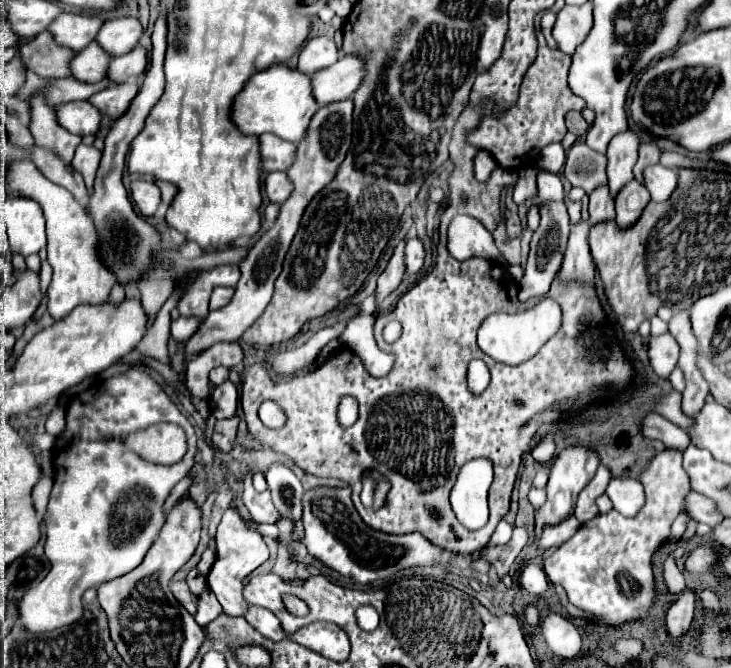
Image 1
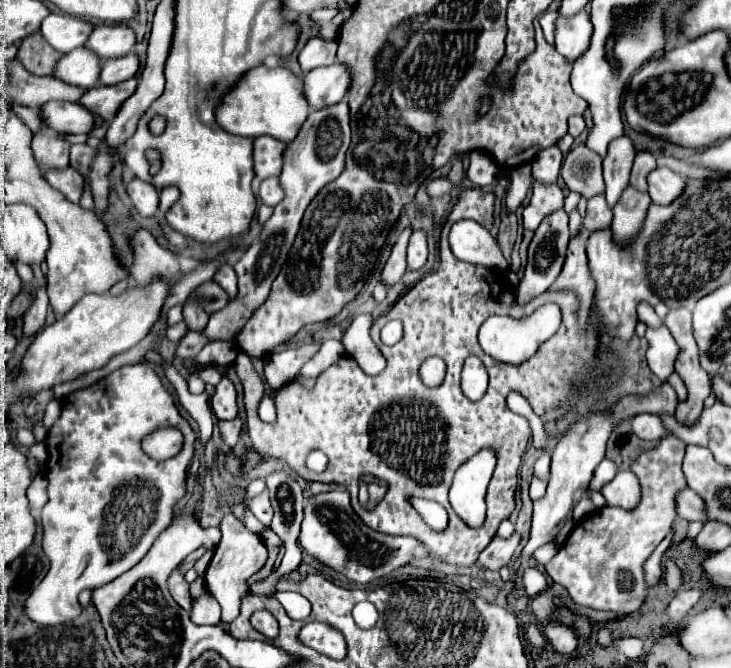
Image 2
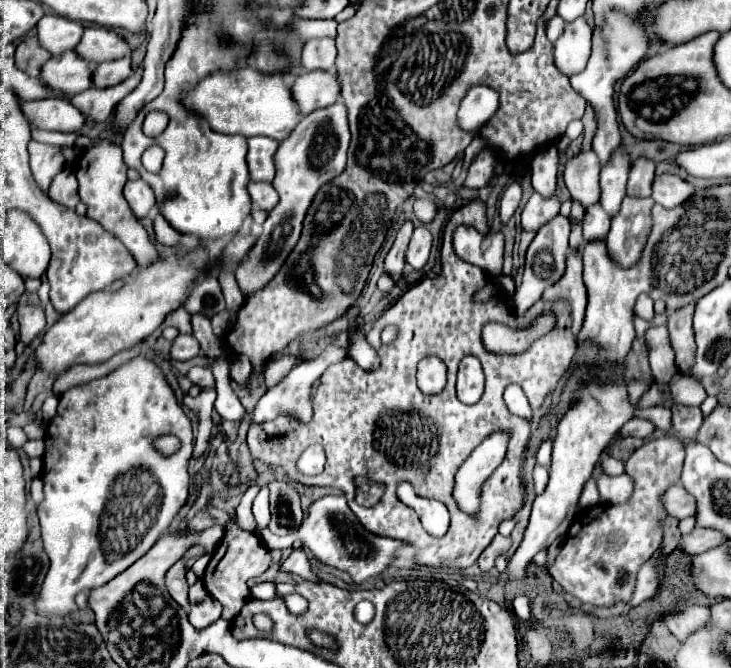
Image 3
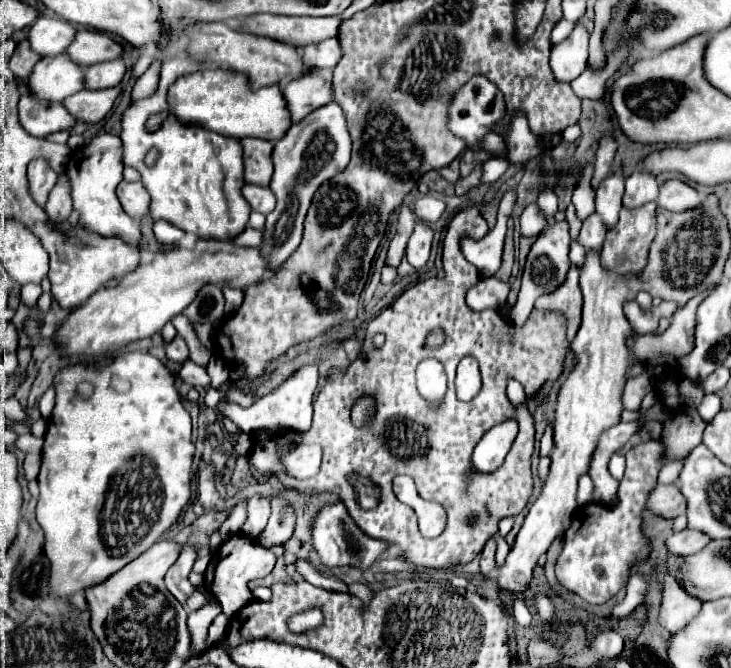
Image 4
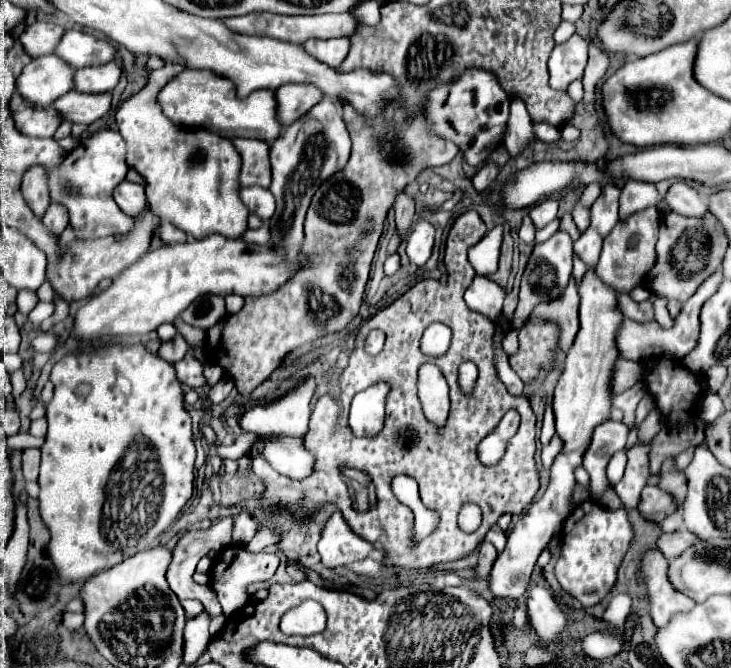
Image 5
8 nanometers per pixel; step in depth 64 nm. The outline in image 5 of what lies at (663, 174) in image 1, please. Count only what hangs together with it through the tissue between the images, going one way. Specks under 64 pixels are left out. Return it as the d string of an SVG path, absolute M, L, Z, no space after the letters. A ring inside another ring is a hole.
M674 182L668 188L664 202L672 212L684 214L684 216L704 216L704 212L708 210L708 204L700 198L698 190L684 182Z

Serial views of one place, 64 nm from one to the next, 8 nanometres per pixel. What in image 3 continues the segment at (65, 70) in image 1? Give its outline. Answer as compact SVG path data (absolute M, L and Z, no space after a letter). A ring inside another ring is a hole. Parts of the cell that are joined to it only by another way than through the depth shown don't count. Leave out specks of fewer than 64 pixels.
M26 36L16 48L16 66L24 72L40 72L40 68L52 58L52 54L40 46L38 38Z

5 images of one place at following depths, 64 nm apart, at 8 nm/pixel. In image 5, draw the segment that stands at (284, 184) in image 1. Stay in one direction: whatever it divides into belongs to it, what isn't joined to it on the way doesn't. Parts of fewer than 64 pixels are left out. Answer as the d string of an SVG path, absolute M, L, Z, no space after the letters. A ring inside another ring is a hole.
M248 186L240 190L240 198L242 202L248 206L250 212L258 212L258 216L262 220L268 220L274 214L274 198L272 192L260 186Z

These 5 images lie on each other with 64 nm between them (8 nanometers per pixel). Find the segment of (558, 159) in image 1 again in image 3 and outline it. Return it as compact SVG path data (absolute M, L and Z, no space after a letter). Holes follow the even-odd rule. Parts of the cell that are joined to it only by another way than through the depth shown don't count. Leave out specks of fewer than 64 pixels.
M548 146L540 150L530 160L532 170L532 186L542 196L550 196L556 190L556 174L558 174L558 148Z

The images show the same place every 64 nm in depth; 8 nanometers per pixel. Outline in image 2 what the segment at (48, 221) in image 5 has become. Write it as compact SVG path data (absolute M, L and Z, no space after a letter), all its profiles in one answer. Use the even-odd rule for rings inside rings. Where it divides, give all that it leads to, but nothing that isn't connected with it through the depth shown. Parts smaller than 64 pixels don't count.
M72 166L62 168L62 170L48 170L46 180L56 190L60 190L68 200L72 200L72 202L80 200L82 190L84 190L84 178Z

